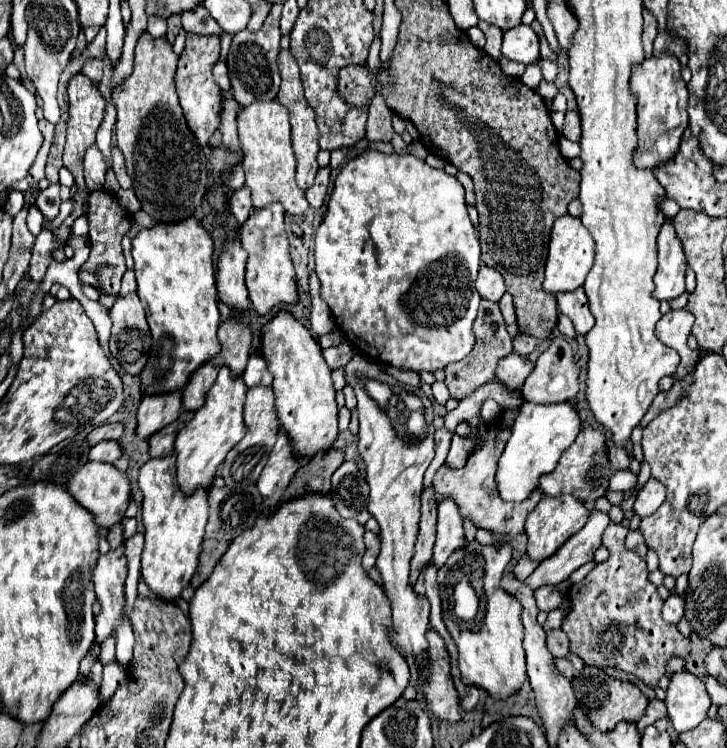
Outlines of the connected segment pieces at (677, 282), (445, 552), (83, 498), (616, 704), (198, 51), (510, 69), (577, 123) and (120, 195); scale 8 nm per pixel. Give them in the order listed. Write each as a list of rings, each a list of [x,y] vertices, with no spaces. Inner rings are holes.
[[[667,221],[657,237],[657,271],[655,271],[655,291],[653,295],[659,301],[671,301],[685,291],[685,271],[687,271],[687,257],[683,245],[675,233],[671,221]]]
[[[441,501],[439,503],[439,517],[437,517],[437,543],[433,553],[433,565],[439,569],[445,565],[449,555],[457,549],[465,547],[463,537],[463,519],[453,507],[453,501]]]
[[[85,463],[67,483],[67,491],[75,497],[75,501],[79,505],[83,505],[87,511],[93,513],[97,527],[109,529],[115,523],[121,521],[121,517],[125,515],[127,503],[129,503],[129,493],[131,493],[131,485],[127,481],[127,475],[121,473],[119,469],[115,469],[113,465],[105,465],[105,463]]]
[[[585,667],[585,671],[571,681],[577,701],[581,703],[581,709],[587,713],[593,727],[599,731],[613,731],[613,727],[619,721],[639,721],[645,713],[645,707],[649,699],[641,693],[641,689],[629,681],[619,681],[609,677],[605,671],[597,667]]]
[[[187,35],[187,45],[185,51],[179,59],[177,65],[177,75],[175,75],[175,87],[177,87],[177,97],[185,115],[185,121],[197,141],[201,145],[207,145],[219,125],[219,103],[221,103],[221,89],[217,87],[211,69],[219,59],[219,37],[205,37],[205,35]]]
[[[504,56],[499,60],[499,67],[501,67],[501,71],[503,71],[505,75],[511,75],[511,77],[521,77],[521,75],[525,73],[525,69],[527,69],[527,65],[510,61]]]
[[[567,111],[565,113],[565,125],[563,125],[561,133],[569,141],[579,141],[579,137],[581,137],[581,119],[579,119],[577,111]]]
[[[119,189],[115,195],[117,195],[119,205],[121,205],[121,207],[125,207],[129,213],[135,213],[135,211],[139,211],[139,209],[141,209],[141,203],[137,203],[137,197],[133,195],[133,191],[131,191],[131,189],[129,189],[129,191]]]

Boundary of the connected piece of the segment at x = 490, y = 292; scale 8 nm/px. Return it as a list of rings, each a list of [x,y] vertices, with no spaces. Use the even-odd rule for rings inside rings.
[[[481,267],[479,277],[477,277],[477,291],[483,299],[499,301],[505,293],[505,283],[503,283],[501,273],[491,267]]]

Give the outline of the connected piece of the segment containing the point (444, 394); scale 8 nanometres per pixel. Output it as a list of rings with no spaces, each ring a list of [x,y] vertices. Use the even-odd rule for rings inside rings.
[[[443,381],[433,383],[433,399],[435,399],[439,405],[445,405],[445,403],[447,403],[447,399],[449,399],[449,391],[447,391],[447,387],[445,387]]]

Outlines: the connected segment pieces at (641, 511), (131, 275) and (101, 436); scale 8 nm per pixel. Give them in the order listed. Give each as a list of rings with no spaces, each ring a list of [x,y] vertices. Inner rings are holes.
[[[651,477],[645,483],[645,487],[639,491],[633,509],[643,519],[643,517],[653,515],[659,509],[659,505],[663,503],[663,499],[665,499],[665,487],[663,487],[663,483],[657,483],[657,479]]]
[[[134,270],[127,271],[127,273],[123,275],[119,295],[128,295],[129,293],[135,292],[135,289],[137,289],[137,283],[135,283],[135,272]]]
[[[107,423],[107,425],[95,427],[87,435],[87,443],[97,445],[99,441],[117,441],[121,435],[123,435],[123,425],[121,423]]]

